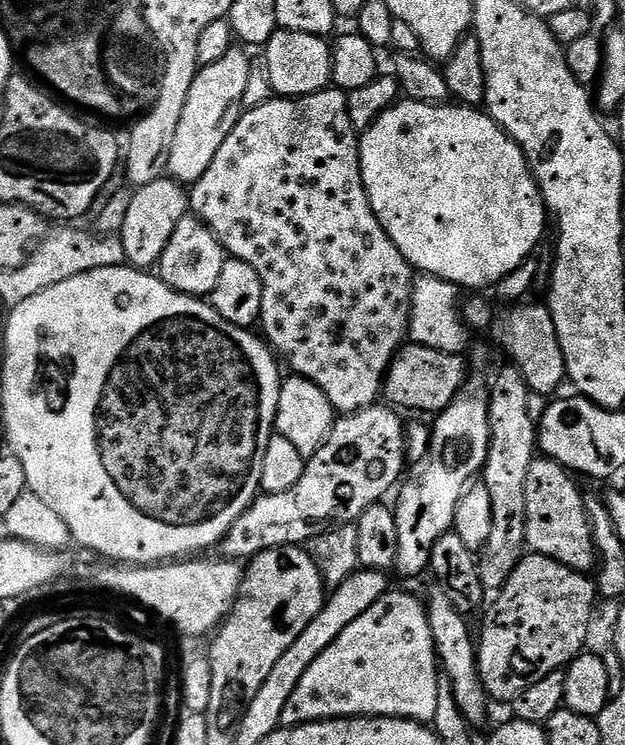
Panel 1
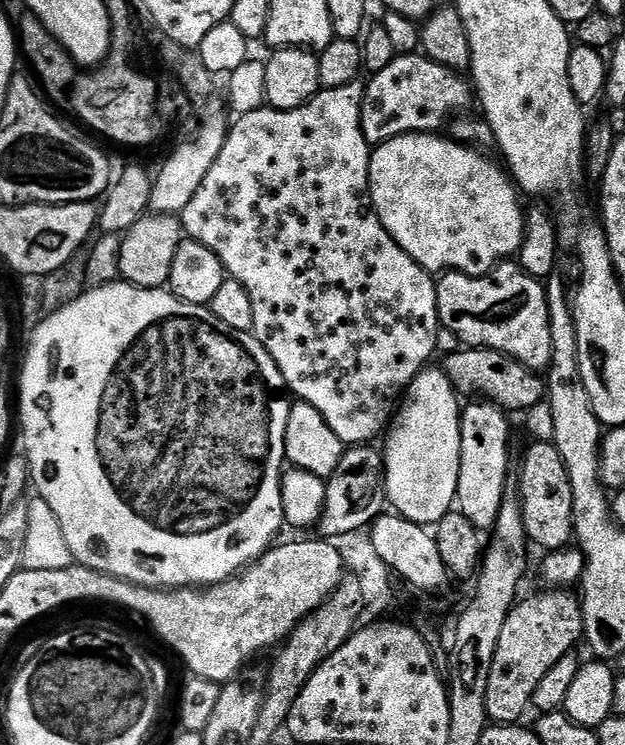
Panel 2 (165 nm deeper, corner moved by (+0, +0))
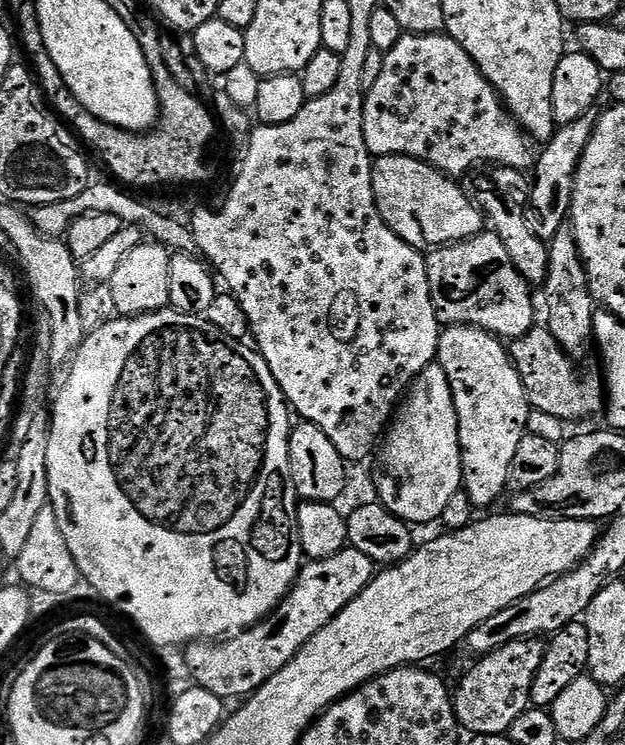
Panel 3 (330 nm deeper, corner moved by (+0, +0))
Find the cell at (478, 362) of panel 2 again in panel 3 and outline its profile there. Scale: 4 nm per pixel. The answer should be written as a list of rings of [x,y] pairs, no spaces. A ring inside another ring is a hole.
[[[534,326],[524,336],[511,341],[507,350],[528,391],[528,403],[542,414],[550,414],[563,422],[588,420],[605,411],[606,385],[599,375],[580,376],[577,365],[558,346],[554,334],[546,326]]]

